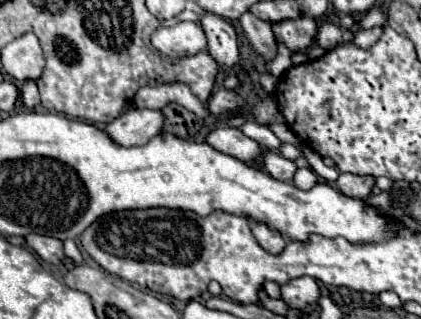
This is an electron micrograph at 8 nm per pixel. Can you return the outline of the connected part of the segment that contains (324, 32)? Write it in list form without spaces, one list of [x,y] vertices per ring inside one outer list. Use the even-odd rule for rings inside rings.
[[[325,23],[319,27],[317,35],[315,35],[315,41],[319,47],[323,49],[333,49],[335,45],[339,45],[343,39],[341,39],[341,29],[333,23]]]

